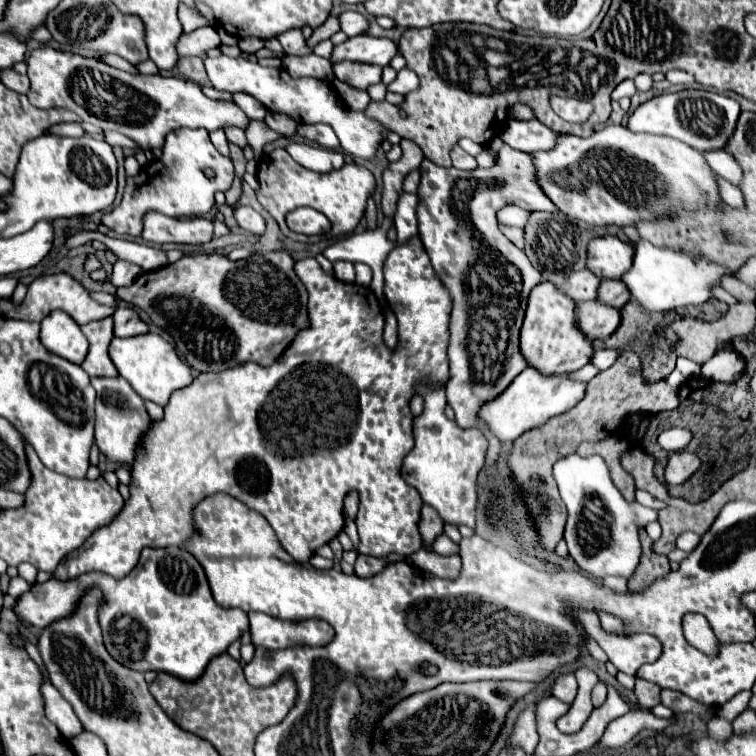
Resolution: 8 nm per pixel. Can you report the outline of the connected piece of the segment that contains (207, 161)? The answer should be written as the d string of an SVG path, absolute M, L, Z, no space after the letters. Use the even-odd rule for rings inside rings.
M174 130L166 136L166 144L162 150L160 162L146 164L136 178L126 178L126 188L122 202L112 212L102 216L102 224L116 234L130 234L140 236L142 232L142 216L146 210L158 210L174 218L192 218L208 214L216 202L214 194L218 190L226 192L234 180L234 166L232 160L222 156L214 144L210 142L210 132L200 130ZM206 168L214 170L214 176L208 178L204 174Z

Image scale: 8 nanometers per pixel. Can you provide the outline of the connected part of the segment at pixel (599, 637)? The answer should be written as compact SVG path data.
M577 610L575 616L583 624L585 631L602 646L602 650L608 654L610 662L618 670L622 670L630 676L634 676L642 664L654 662L662 654L662 644L656 636L650 636L650 634L612 636L602 630L596 612Z

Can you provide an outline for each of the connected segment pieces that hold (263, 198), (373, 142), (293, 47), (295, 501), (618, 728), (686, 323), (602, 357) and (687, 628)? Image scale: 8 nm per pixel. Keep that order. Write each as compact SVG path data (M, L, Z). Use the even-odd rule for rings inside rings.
M276 148L270 154L264 154L260 158L256 178L258 178L258 184L260 184L258 190L256 190L258 202L278 222L278 226L280 226L284 236L288 236L292 240L300 240L300 242L318 242L322 238L334 238L334 236L340 236L340 234L352 234L356 224L360 222L360 218L366 212L368 198L376 190L376 178L364 166L344 164L338 170L320 174L320 172L312 172L312 170L296 164L284 148ZM300 206L310 206L310 208L316 208L318 212L324 212L332 222L332 232L328 232L326 236L304 236L304 234L296 234L296 232L288 230L286 214L292 212L294 208L300 208Z
M218 56L216 58L206 57L206 72L212 86L216 90L226 90L232 94L236 92L246 92L260 100L266 110L286 114L294 118L296 122L306 122L306 124L318 124L324 122L334 128L334 132L340 138L342 150L364 160L372 160L376 156L376 150L380 148L382 140L386 138L390 130L378 122L366 116L366 112L352 110L342 96L336 94L336 90L320 78L292 78L284 68L264 68L256 62L248 62L243 57L236 58L230 56Z
M295 28L277 37L286 55L304 56L312 53L305 41L302 30Z
M420 238L416 240L408 240L406 244L394 248L388 258L384 260L384 294L388 296L390 308L398 318L398 328L400 328L400 346L396 350L390 350L384 346L383 330L385 325L385 316L382 312L382 307L379 304L375 294L365 287L357 287L356 284L349 284L336 280L334 276L326 274L320 264L314 258L304 258L296 262L296 274L304 280L304 286L308 288L308 314L310 314L310 326L306 330L300 332L300 336L296 336L292 340L292 344L286 348L286 352L270 366L258 366L256 362L246 362L238 368L230 368L226 372L202 372L198 374L190 386L176 390L168 404L164 406L164 416L162 420L152 420L150 428L146 428L146 436L142 436L142 442L138 444L136 450L136 458L132 462L132 482L130 482L130 498L124 502L122 510L112 518L110 524L100 526L96 532L92 532L92 536L86 540L86 544L74 552L70 552L68 556L64 556L60 560L60 564L56 566L56 570L52 572L54 580L74 580L86 572L102 572L114 578L124 578L136 564L138 564L138 556L142 552L142 548L146 546L154 546L154 548L162 548L162 546L182 546L184 540L192 534L192 508L210 494L216 492L228 492L230 496L242 500L244 504L248 504L248 508L254 508L256 512L260 512L270 526L274 528L280 544L284 546L284 550L300 564L308 564L308 560L312 558L312 554L316 554L316 550L324 544L328 544L332 538L336 538L342 530L344 530L344 498L348 492L356 490L360 494L360 510L358 510L355 518L356 526L358 526L358 534L360 534L360 554L370 554L370 556L378 556L378 558L386 558L388 554L400 554L400 556L410 556L412 552L420 550L422 538L418 534L418 518L420 518L420 508L422 508L422 500L418 496L416 488L406 486L406 482L400 476L400 466L404 456L410 452L410 448L414 446L414 438L412 438L412 412L408 408L410 398L416 394L414 384L420 378L432 378L436 382L446 382L448 380L448 358L446 358L446 344L448 344L448 316L450 316L450 294L448 290L442 286L442 282L438 280L430 258L420 242Z
M638 708L630 710L628 714L612 720L608 728L604 730L604 736L600 738L600 750L620 750L626 746L640 730L650 728L650 730L664 730L672 720L660 720L656 718L650 710Z
M680 318L672 324L676 336L678 336L678 342L674 344L674 350L678 356L684 356L684 358L690 358L698 364L704 364L718 348L720 342L730 342L730 340L712 340L712 322L706 322L702 318Z
M596 350L590 364L594 364L598 370L606 370L606 368L610 368L614 364L616 356L618 356L616 350Z
M692 612L684 614L682 626L684 626L684 636L692 646L696 646L698 650L702 650L706 654L716 654L718 640L716 640L708 620L702 614L692 614Z

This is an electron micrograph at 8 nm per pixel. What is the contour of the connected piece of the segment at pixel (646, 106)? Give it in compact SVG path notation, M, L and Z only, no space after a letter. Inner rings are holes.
M682 90L674 94L660 94L640 104L628 116L628 128L632 132L670 136L680 142L686 142L688 146L700 152L706 152L706 150L726 148L728 140L736 130L738 116L740 116L740 106L734 98L708 90Z

